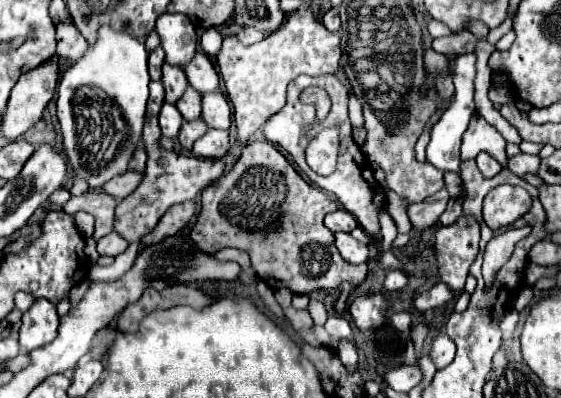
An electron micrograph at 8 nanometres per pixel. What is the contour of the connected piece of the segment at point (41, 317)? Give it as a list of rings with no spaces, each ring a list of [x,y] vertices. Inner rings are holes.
[[[37,299],[29,311],[23,313],[23,325],[19,331],[19,343],[25,351],[51,343],[57,337],[59,315],[53,303]]]

